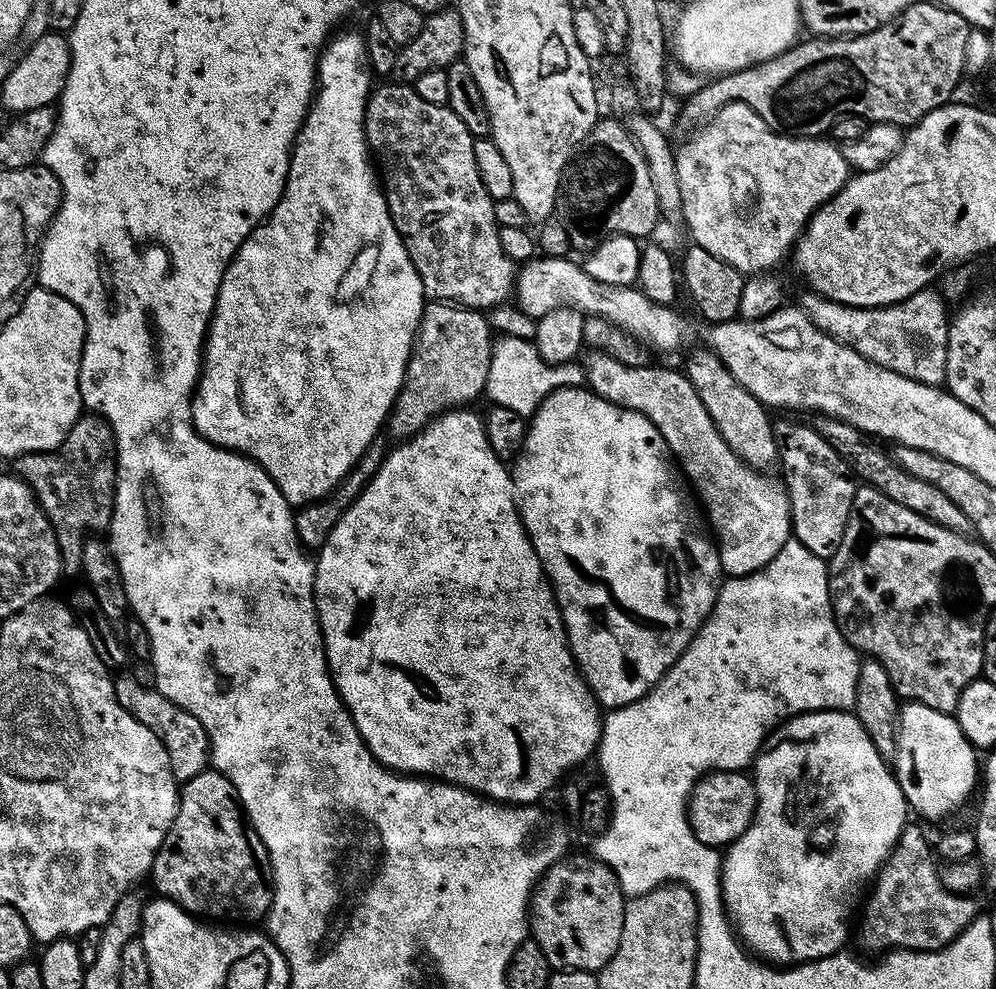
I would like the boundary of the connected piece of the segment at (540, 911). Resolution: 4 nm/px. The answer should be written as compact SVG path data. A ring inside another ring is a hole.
M565 858L540 882L530 909L530 932L553 969L601 973L618 954L626 897L618 878L595 858Z

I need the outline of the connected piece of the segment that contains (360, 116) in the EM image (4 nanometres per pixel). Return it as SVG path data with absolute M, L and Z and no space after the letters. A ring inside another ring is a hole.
M339 36L329 43L320 57L318 91L312 111L308 113L308 118L296 138L292 169L288 175L288 188L284 197L272 212L271 219L261 224L237 252L228 273L224 275L220 303L216 305L216 315L212 317L212 327L208 333L206 357L196 389L196 399L192 402L192 420L196 424L197 432L205 436L211 444L217 444L230 452L239 452L262 465L296 510L328 499L355 470L362 454L370 450L373 442L381 439L392 409L396 407L396 402L404 390L404 383L408 381L408 364L416 351L420 324L424 321L426 309L424 280L420 277L419 267L396 226L395 218L392 217L388 197L368 147L368 102L374 91L368 44L360 36Z

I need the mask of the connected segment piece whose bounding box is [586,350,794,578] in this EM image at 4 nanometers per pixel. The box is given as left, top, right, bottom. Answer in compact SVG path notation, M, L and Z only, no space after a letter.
M599 350L593 351L591 355L588 360L588 372L586 368L586 380L588 376L587 383L591 391L618 406L629 408L650 418L666 438L673 456L682 465L683 475L690 481L691 487L701 497L705 496L702 508L719 547L720 564L725 573L732 578L752 576L756 572L761 572L770 562L774 562L774 558L782 554L782 550L794 536L792 497L789 496L787 487L783 483L775 484L774 481L767 480L764 477L767 475L751 468L742 458L738 458L738 454L734 454L734 450L724 441L718 426L712 421L698 390L683 371L671 372L668 368L635 368L632 364L624 364L628 362L623 359L609 356L607 352Z

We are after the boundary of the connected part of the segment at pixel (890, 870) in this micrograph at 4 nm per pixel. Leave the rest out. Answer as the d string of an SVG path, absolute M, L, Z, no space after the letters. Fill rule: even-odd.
M915 826L905 828L891 859L876 877L871 896L864 928L873 946L883 950L937 952L954 943L978 919L975 899L955 896L942 886L933 845Z

